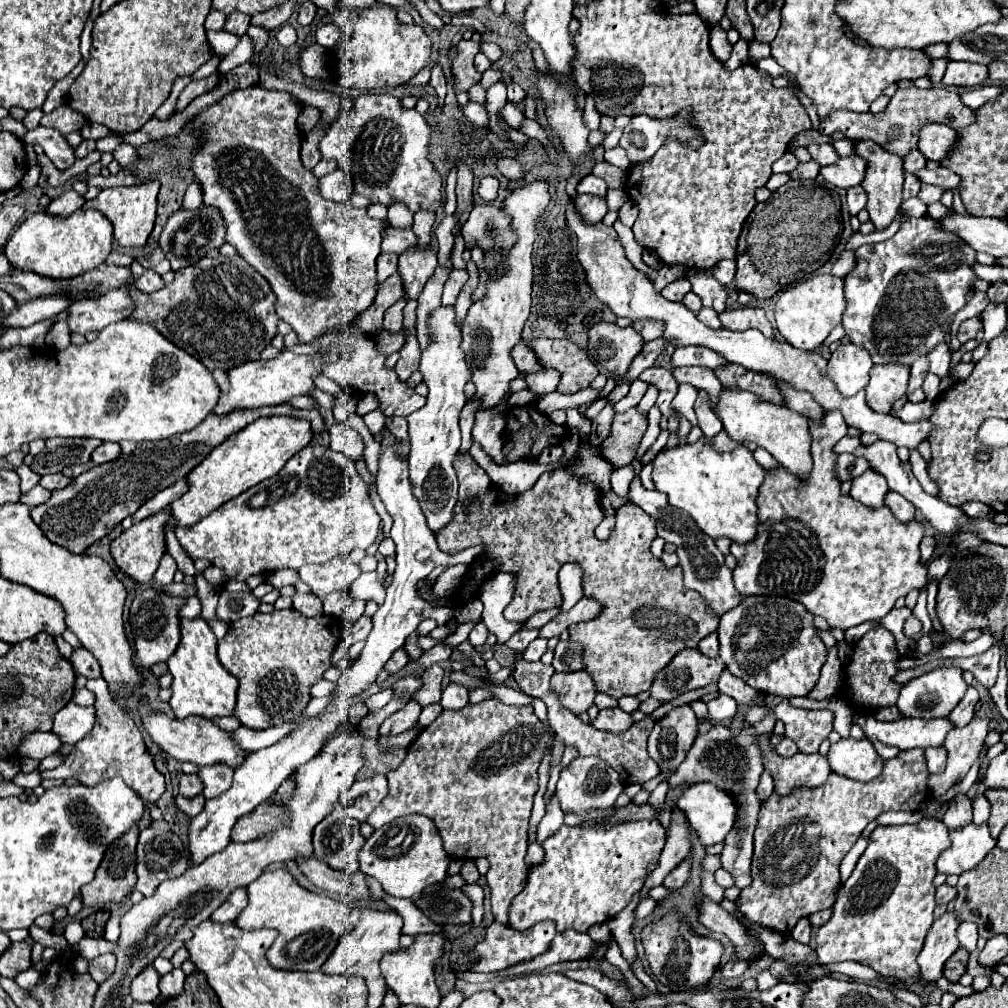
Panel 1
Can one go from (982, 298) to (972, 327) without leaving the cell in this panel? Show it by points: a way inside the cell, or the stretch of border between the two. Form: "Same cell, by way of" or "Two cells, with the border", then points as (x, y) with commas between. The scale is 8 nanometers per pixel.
Two cells, with the border (961, 344), (960, 340), (957, 338), (957, 332), (960, 328), (960, 325), (962, 324), (962, 321), (981, 315)

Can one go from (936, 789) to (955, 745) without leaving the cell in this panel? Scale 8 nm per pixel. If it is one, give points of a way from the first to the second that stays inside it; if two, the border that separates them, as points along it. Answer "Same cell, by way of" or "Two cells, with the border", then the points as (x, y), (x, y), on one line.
Same cell, by way of (945, 780)

